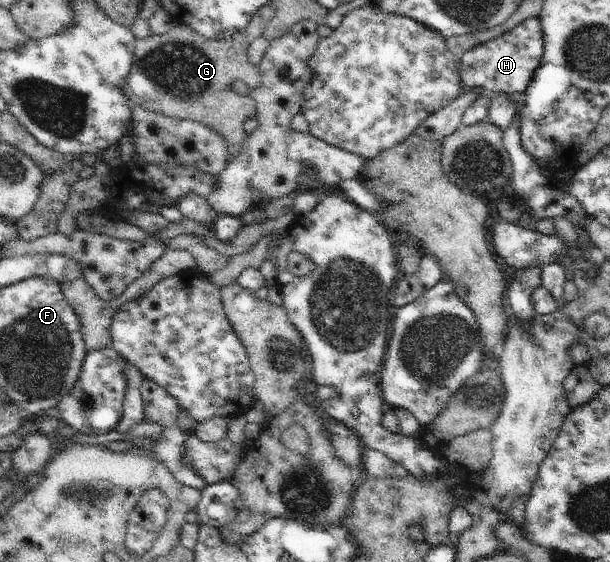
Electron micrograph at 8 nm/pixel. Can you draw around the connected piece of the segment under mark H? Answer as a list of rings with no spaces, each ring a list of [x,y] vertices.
[[[528,18],[528,20],[522,21],[518,26],[503,32],[500,36],[479,44],[474,48],[471,48],[463,54],[460,58],[461,70],[460,78],[464,86],[470,86],[470,88],[481,88],[485,92],[493,94],[507,94],[511,96],[522,97],[533,79],[537,68],[542,64],[542,55],[544,54],[544,40],[542,25],[539,18]]]

